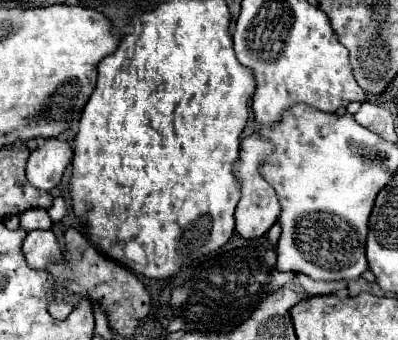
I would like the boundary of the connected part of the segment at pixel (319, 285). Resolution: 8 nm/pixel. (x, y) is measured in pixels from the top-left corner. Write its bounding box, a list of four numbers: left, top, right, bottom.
[296,274,347,295]

